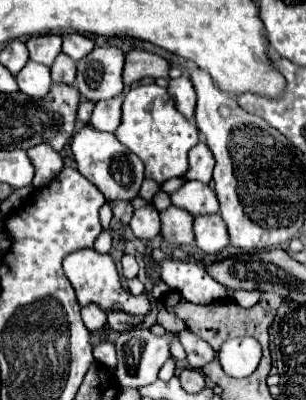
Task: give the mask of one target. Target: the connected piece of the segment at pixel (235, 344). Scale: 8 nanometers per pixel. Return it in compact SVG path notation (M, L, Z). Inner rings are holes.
M255 337L227 339L217 353L223 371L235 379L249 377L261 361L261 345Z

